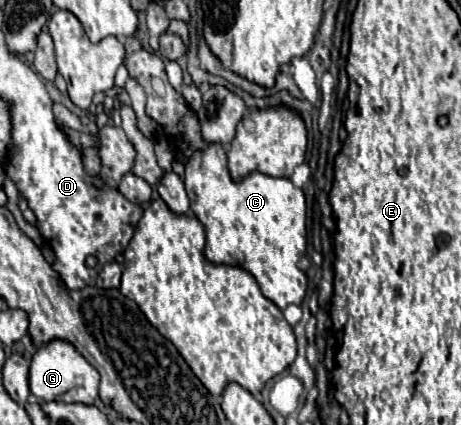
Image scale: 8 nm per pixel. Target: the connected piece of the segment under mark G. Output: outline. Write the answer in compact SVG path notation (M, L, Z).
M51 341L49 345L37 349L29 367L29 391L41 403L61 401L61 403L83 403L93 405L99 389L99 373L93 365L87 363L83 355L75 351L75 347L67 341Z

